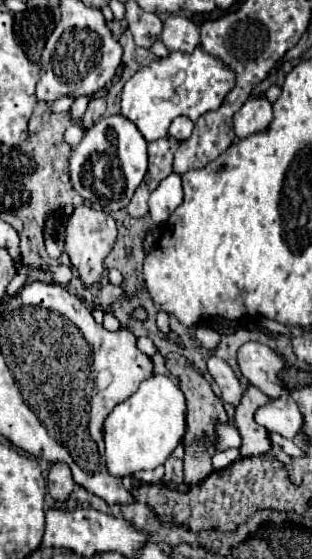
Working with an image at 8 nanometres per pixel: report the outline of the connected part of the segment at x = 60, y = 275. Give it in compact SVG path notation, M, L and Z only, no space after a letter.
M57 264L57 266L47 266L43 268L47 274L51 274L51 282L55 284L61 284L61 286L67 286L69 280L71 280L71 268L69 266L63 266L63 264Z

